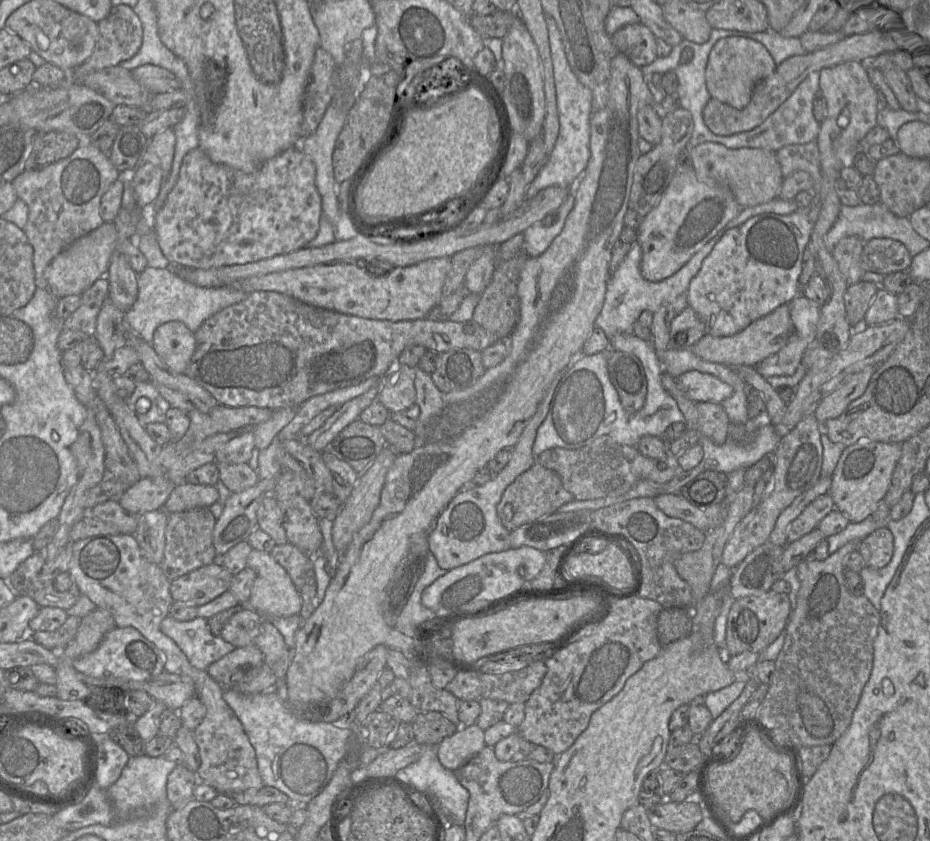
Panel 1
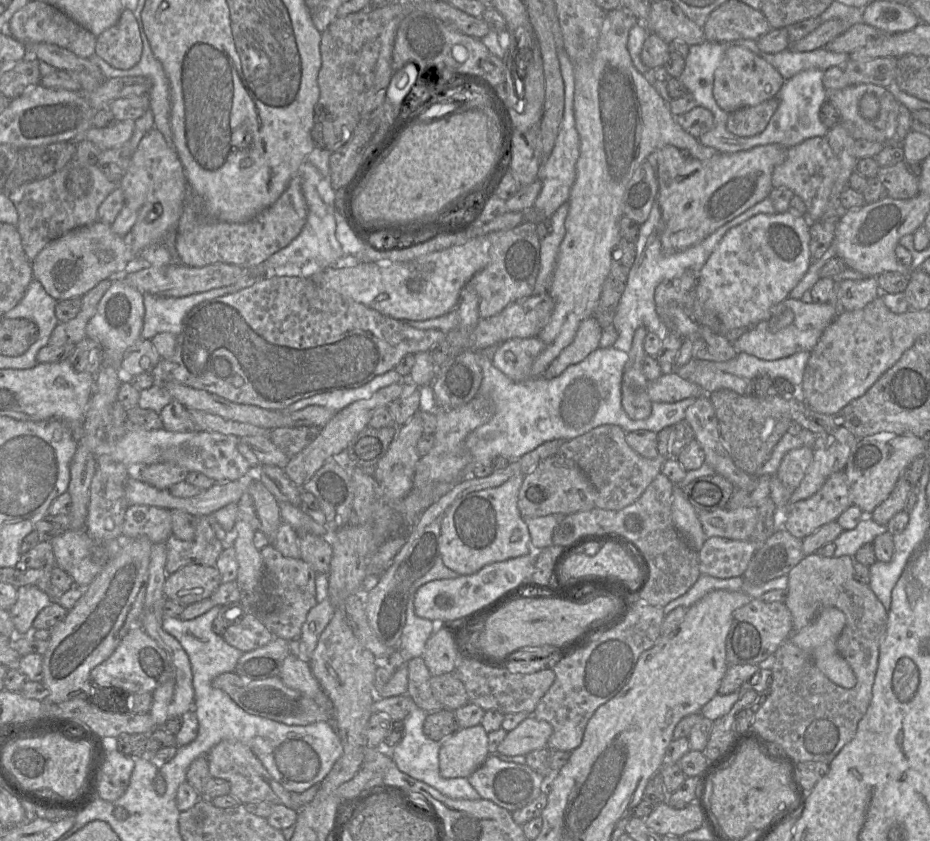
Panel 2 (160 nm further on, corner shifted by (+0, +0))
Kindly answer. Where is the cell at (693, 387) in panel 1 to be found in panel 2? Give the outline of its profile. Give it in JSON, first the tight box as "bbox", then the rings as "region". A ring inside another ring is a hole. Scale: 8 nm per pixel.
{"bbox":[648,371,704,403],"region":[[[664,371],[657,380],[649,382],[648,394],[652,402],[674,403],[686,398],[698,398],[704,393],[696,383],[673,371]]]}

